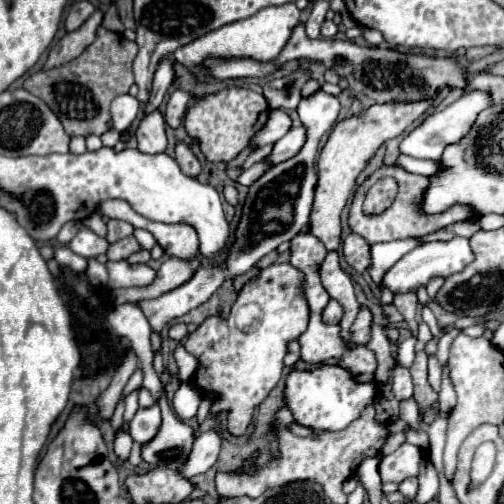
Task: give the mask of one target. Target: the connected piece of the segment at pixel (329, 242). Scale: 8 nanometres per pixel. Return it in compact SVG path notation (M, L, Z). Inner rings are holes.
M431 100L413 102L413 104L375 104L355 118L337 122L327 144L319 154L319 162L317 162L319 184L315 190L315 202L309 218L309 232L315 238L319 238L327 250L339 250L341 246L339 216L347 204L347 198L355 186L355 178L359 176L359 172L365 168L369 158L379 150L379 146L403 134L417 118L421 118L427 112L429 106Z

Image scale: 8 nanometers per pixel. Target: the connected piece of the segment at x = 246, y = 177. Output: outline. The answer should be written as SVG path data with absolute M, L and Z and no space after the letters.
M257 162L257 164L253 164L249 170L243 170L241 172L241 176L237 178L237 184L243 184L243 186L251 186L265 170L267 170L269 166L265 164L265 162Z

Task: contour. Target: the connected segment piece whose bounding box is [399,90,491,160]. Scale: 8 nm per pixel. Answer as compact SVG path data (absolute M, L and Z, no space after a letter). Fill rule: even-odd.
M469 92L465 96L461 96L459 100L455 100L453 104L449 104L445 110L441 110L439 114L435 116L429 116L423 120L423 124L419 124L411 134L407 134L403 138L403 142L399 144L399 150L401 154L407 154L407 156L413 156L413 158L425 158L425 160L437 160L443 152L443 148L451 142L457 142L463 134L469 132L471 124L475 122L477 114L481 110L485 110L487 106L491 104L491 98L485 94L485 92Z

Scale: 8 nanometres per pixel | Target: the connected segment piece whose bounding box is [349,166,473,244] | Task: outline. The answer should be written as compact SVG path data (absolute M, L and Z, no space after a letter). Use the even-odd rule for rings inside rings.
M383 166L379 168L375 174L371 174L355 192L355 198L353 198L353 204L351 204L351 210L349 210L349 226L355 234L363 236L369 244L375 244L375 242L391 242L391 240L401 240L401 238L409 238L409 236L423 236L423 234L429 234L429 232L435 232L439 230L441 226L447 226L451 222L457 222L457 220L467 220L467 218L473 218L473 212L469 206L453 206L449 208L445 214L437 214L437 216L423 216L419 214L419 204L421 204L421 194L423 194L423 188L427 186L427 178L425 176L417 176L417 174L409 174L405 172L403 168L399 166ZM383 176L391 176L397 180L399 184L399 192L393 200L393 204L381 212L381 214L363 214L363 200L369 192L369 188L381 180Z

